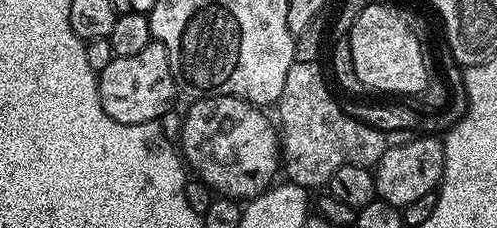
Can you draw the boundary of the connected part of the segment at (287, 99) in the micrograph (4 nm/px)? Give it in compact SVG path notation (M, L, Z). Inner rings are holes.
M318 61L290 65L288 76L284 79L284 91L276 102L276 125L280 130L280 161L284 166L284 173L290 176L287 178L293 184L300 185L307 191L313 191L317 185L325 186L332 174L345 165L377 165L388 148L387 134L368 127L363 121L357 121L345 108L338 106L337 99L330 94L330 89L326 86L326 77L320 66Z

